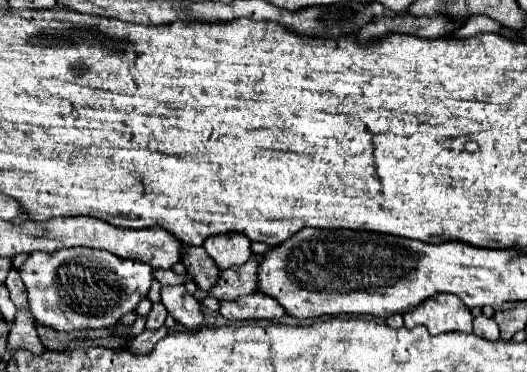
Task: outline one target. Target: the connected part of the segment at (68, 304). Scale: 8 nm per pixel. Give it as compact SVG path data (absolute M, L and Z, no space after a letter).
M65 248L65 250L55 250L51 254L47 252L33 252L29 254L29 258L25 260L25 264L19 268L19 274L23 278L23 284L27 288L27 294L29 294L29 308L35 316L35 320L39 324L45 324L45 326L51 326L55 330L63 330L63 332L71 332L71 330L85 330L85 328L109 328L113 326L121 316L125 316L127 312L133 312L137 308L137 304L147 296L149 288L151 288L151 282L153 282L153 268L139 262L139 260L119 260L119 256L107 252L107 250L93 250L93 248Z

